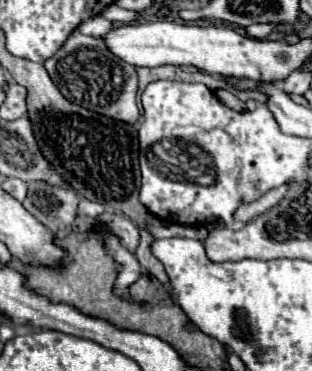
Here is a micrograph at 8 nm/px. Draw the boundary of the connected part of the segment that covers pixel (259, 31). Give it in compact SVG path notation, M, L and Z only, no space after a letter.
M256 23L247 27L245 29L245 33L247 33L247 35L249 35L251 38L265 39L273 31L274 27L275 26L271 25L270 23Z

